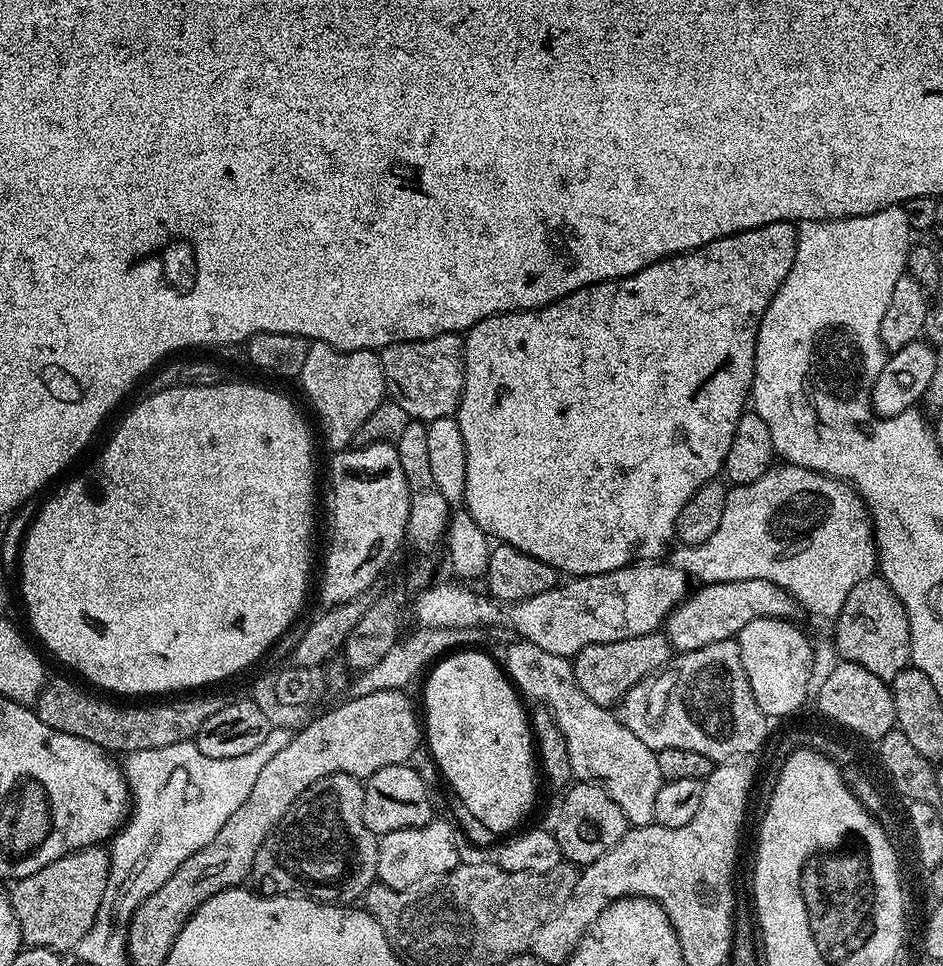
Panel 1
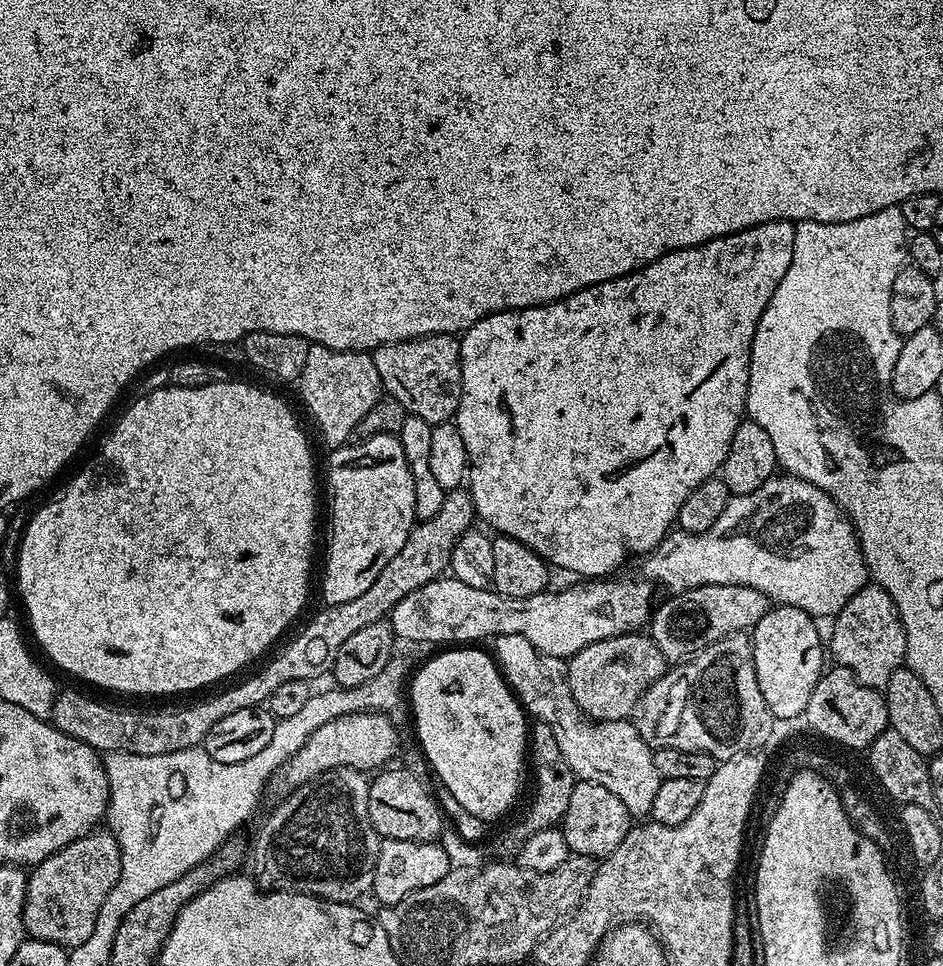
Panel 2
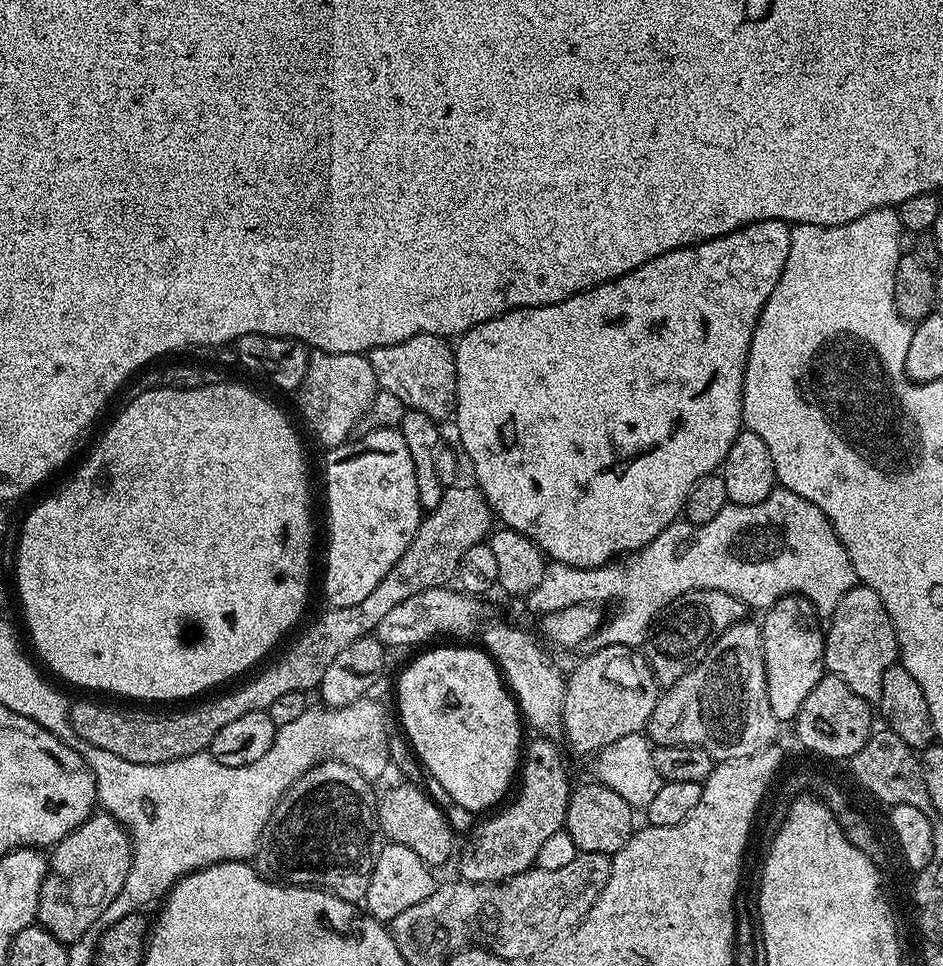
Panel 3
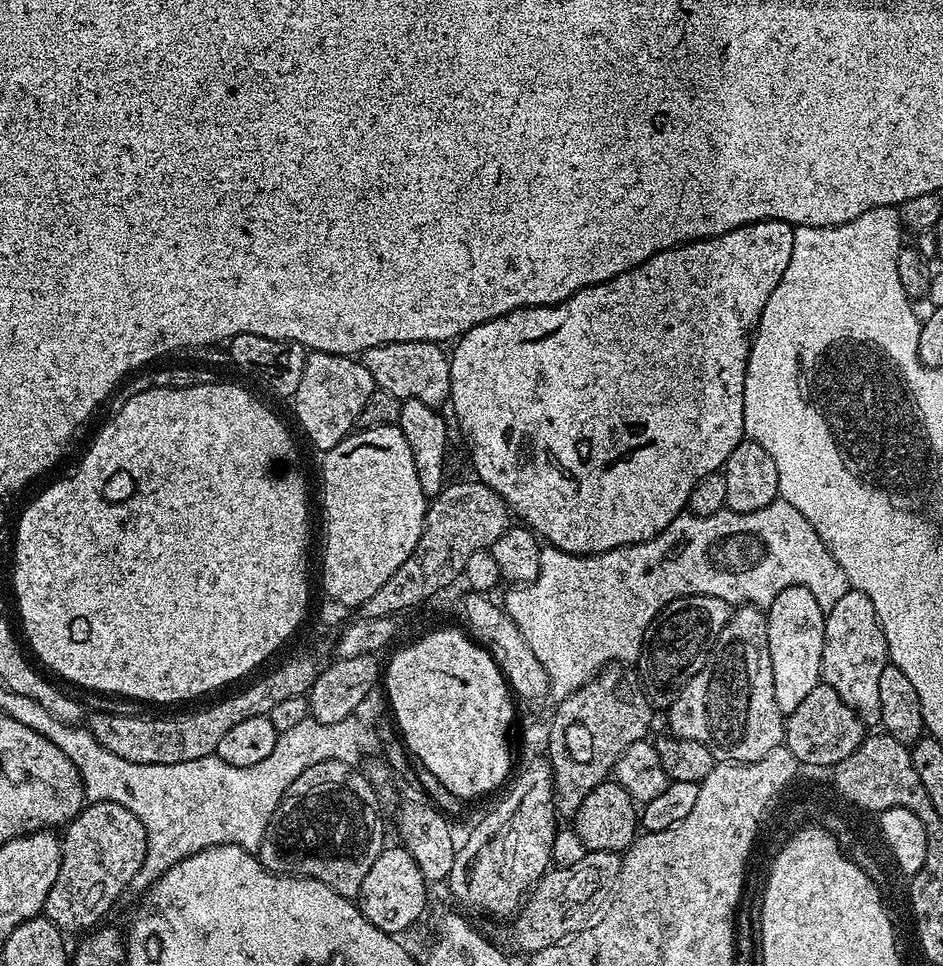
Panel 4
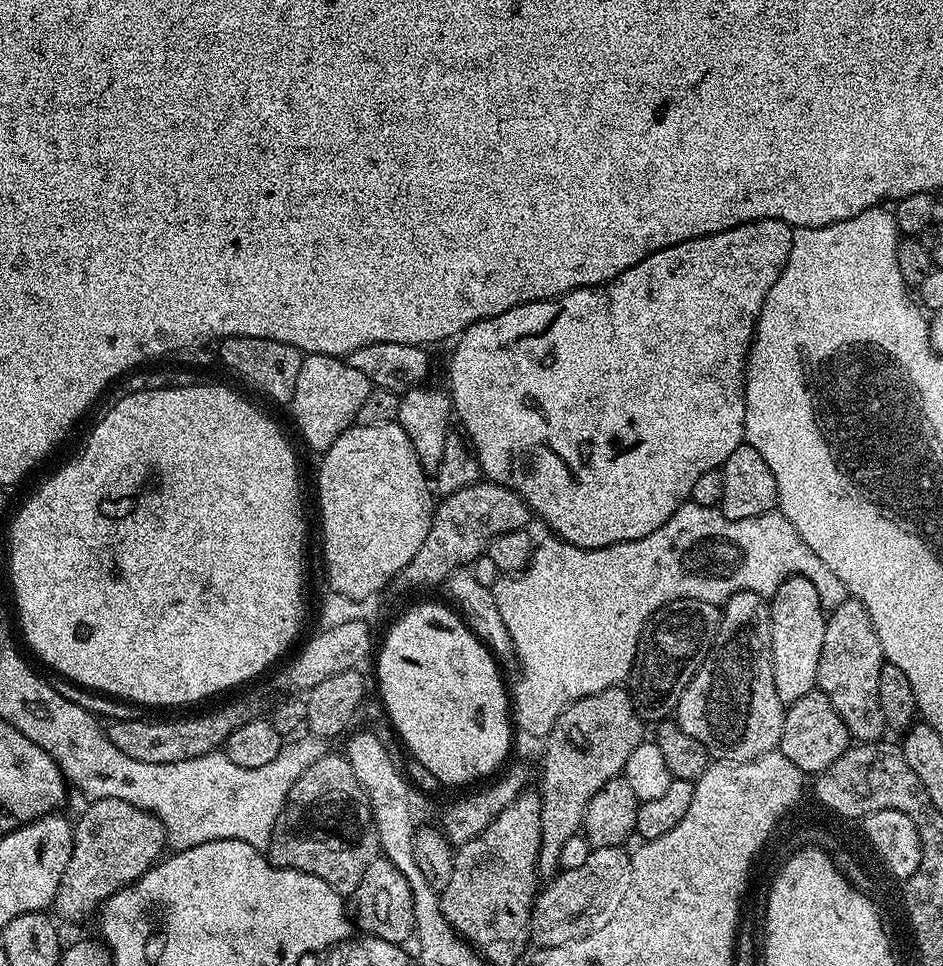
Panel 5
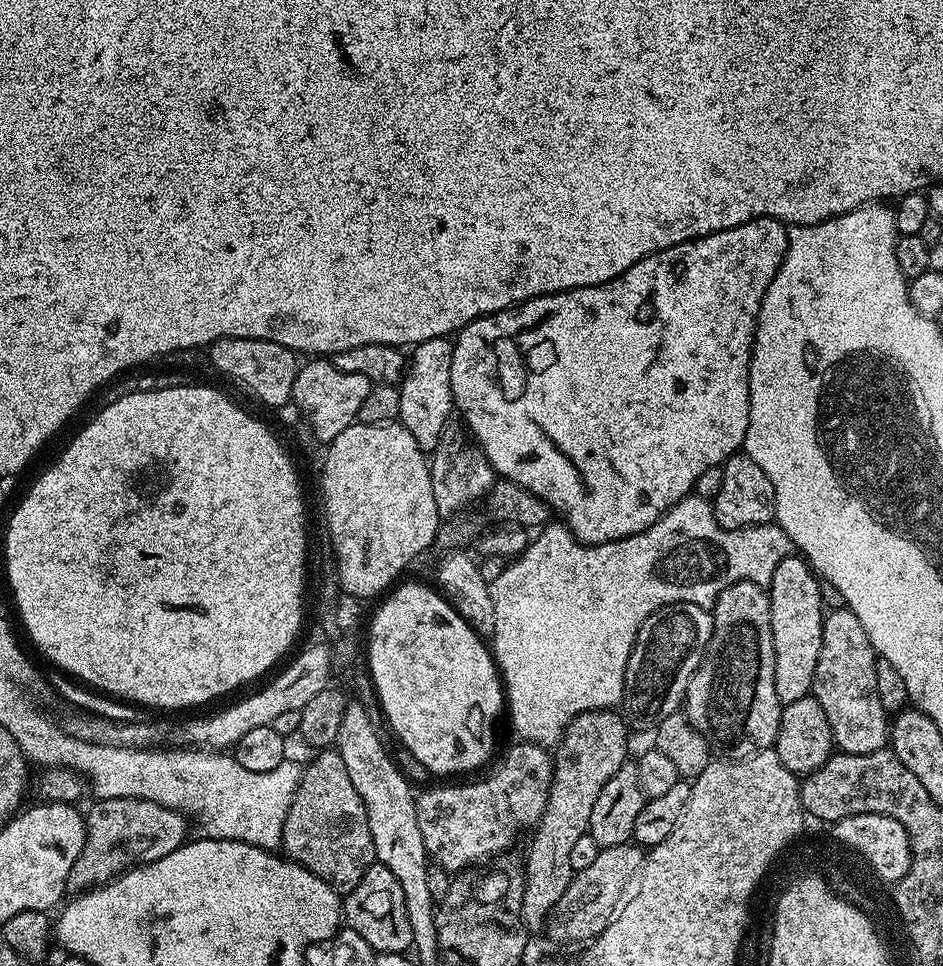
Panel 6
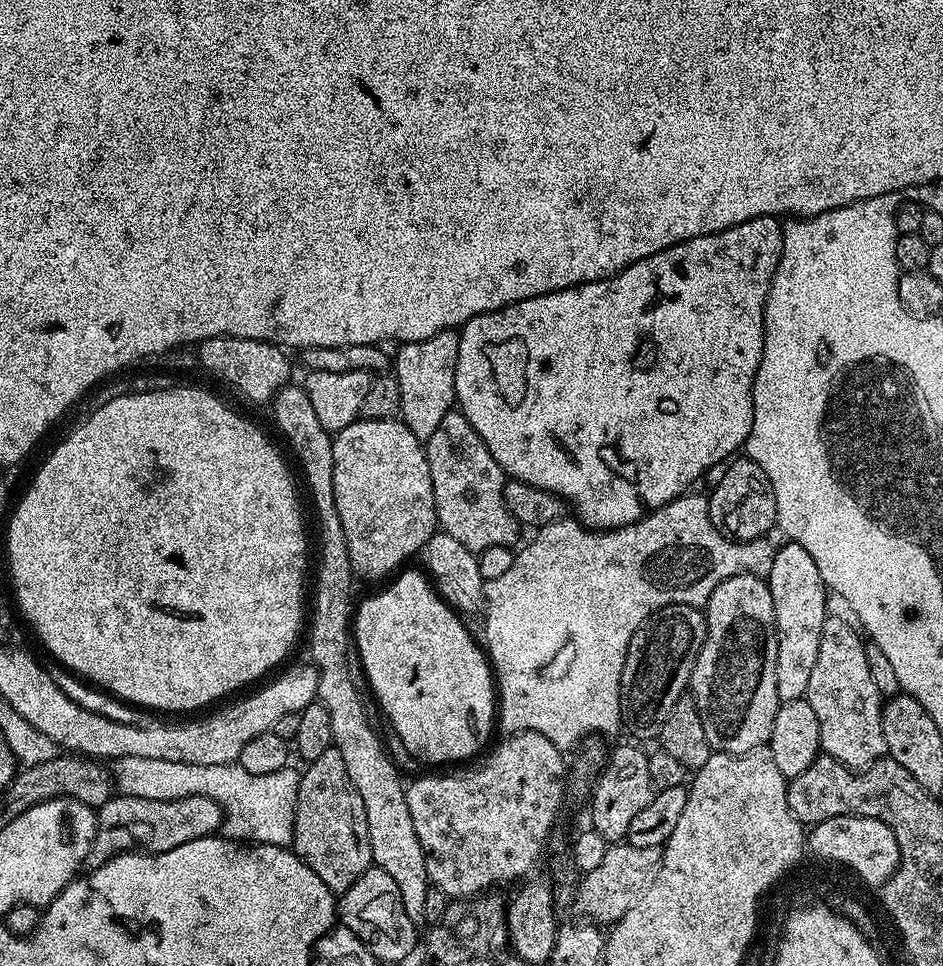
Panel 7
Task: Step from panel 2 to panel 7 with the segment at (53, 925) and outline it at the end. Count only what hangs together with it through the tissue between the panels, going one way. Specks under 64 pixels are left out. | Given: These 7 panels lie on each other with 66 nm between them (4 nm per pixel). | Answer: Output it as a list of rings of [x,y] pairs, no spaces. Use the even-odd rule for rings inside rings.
[[[113,795],[96,812],[96,837],[90,846],[86,864],[94,869],[124,852],[165,852],[203,836],[221,831],[224,809],[209,796],[187,796],[177,800],[155,800],[141,796]]]

